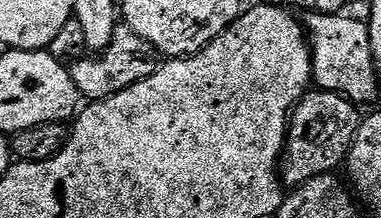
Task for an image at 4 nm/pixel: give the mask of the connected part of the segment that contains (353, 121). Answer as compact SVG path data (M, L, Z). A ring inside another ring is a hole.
M314 89L297 103L289 120L285 149L279 159L279 177L286 187L296 188L320 174L332 174L349 157L349 149L363 121L358 107L344 94Z

